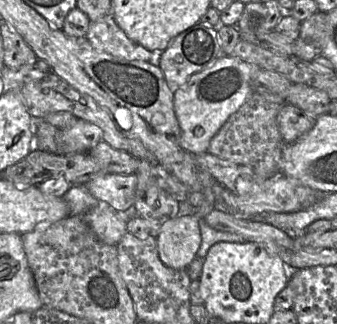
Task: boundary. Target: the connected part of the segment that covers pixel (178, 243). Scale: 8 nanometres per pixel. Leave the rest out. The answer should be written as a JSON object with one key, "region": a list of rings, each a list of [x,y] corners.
{"region":[[[178,216],[155,237],[160,260],[169,268],[186,269],[197,257],[201,233],[196,216]]]}

